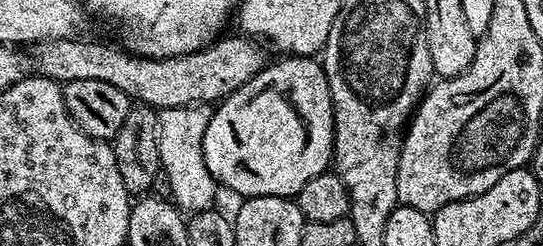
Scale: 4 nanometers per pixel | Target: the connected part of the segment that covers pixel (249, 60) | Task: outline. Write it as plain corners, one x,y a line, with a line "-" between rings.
220,37
214,43
188,55
168,59
152,59
146,55
121,53
107,43
89,43
86,39
42,39
30,48
34,70
64,85
71,81
105,81
128,95
131,101
156,109
192,107
195,104
215,105
232,95
267,66
262,42
250,37

